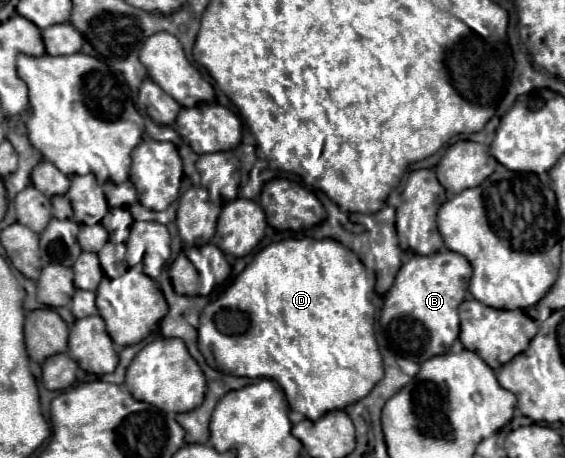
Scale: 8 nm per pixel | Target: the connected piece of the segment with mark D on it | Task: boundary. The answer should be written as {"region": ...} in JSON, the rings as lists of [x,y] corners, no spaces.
{"region":[[[304,237],[272,243],[216,301],[206,305],[198,327],[199,350],[207,363],[223,373],[278,381],[290,409],[320,419],[326,411],[344,409],[366,397],[382,379],[382,357],[374,339],[374,281],[376,275],[338,241]]]}

